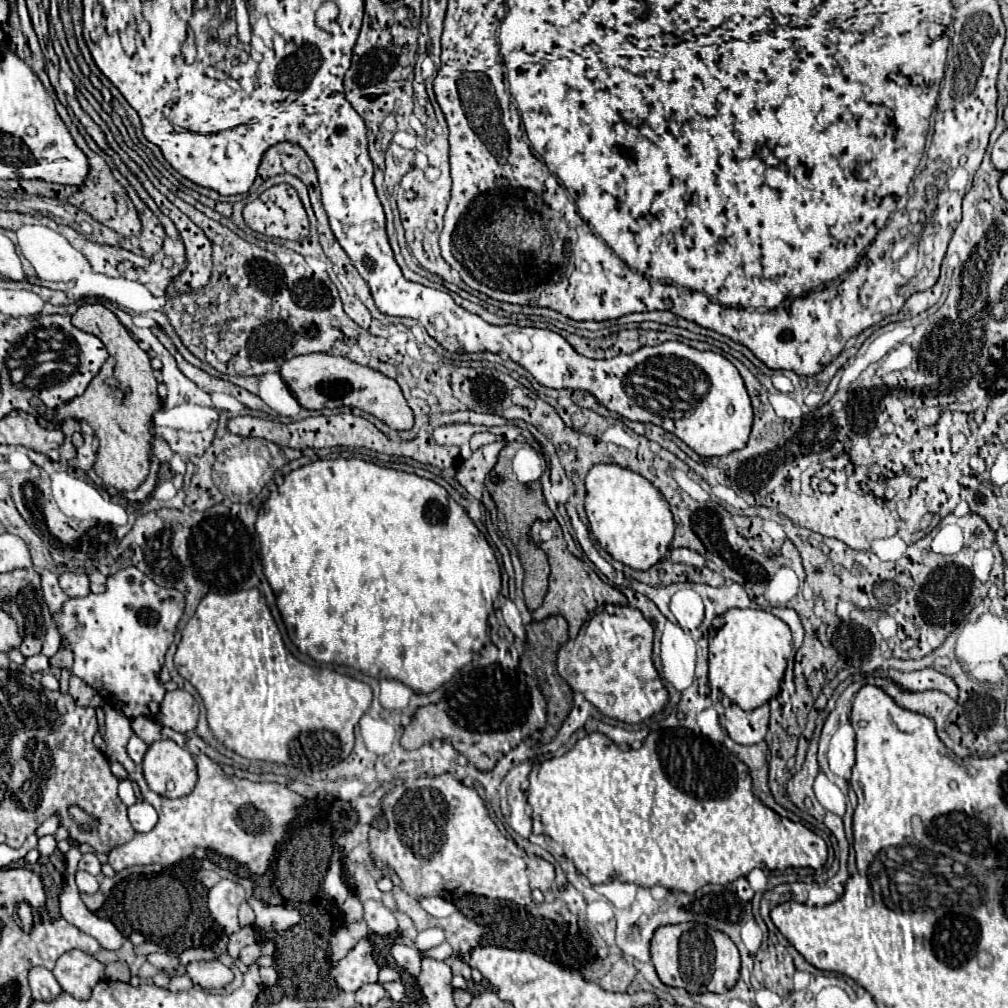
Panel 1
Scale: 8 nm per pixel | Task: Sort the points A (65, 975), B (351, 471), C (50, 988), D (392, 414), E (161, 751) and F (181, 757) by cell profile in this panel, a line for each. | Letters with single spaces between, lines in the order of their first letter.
A
B
C
D
E F

